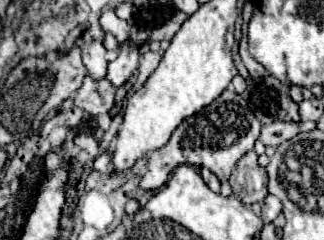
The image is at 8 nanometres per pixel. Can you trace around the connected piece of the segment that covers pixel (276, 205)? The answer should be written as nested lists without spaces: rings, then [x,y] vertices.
[[[268,195],[268,197],[264,199],[260,219],[262,219],[264,223],[272,223],[280,213],[282,213],[282,201],[278,201],[278,197],[274,197],[274,195]]]

